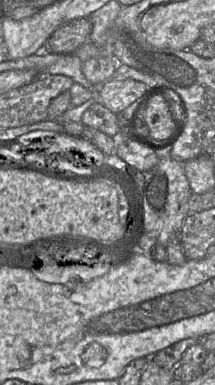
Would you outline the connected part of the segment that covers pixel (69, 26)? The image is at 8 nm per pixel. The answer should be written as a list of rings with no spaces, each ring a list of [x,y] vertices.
[[[88,17],[63,21],[49,36],[44,51],[72,54],[90,40],[92,23]]]

